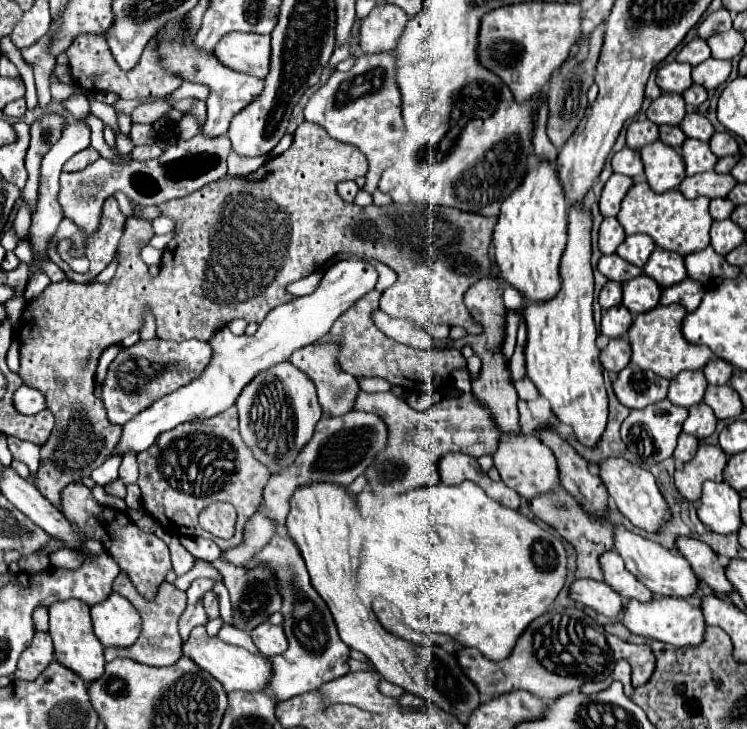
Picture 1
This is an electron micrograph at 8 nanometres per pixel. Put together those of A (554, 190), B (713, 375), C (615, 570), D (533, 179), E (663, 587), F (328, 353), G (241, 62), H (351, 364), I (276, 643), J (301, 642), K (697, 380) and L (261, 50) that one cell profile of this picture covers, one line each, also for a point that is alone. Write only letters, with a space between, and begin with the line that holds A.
A D
B
C
E
F
G L
H
I
J
K

